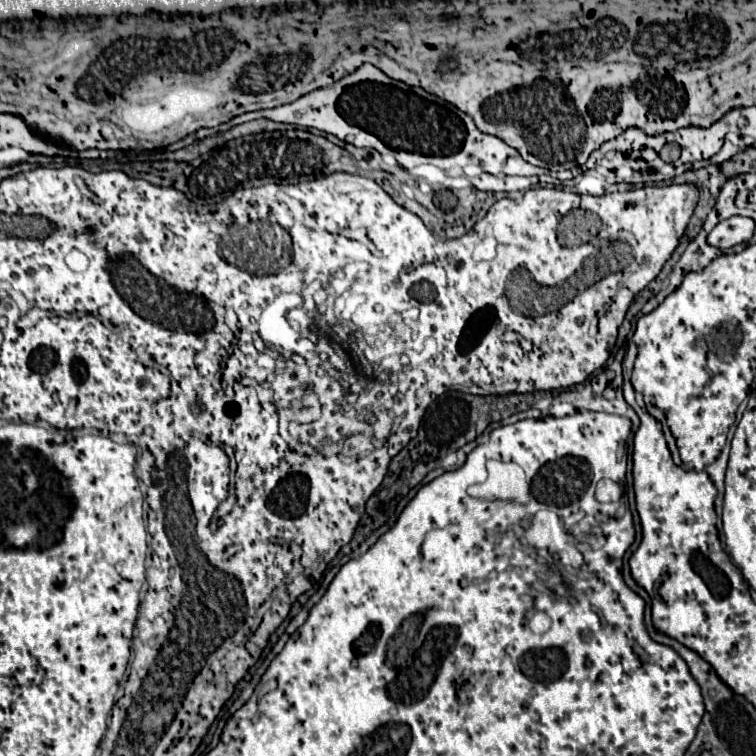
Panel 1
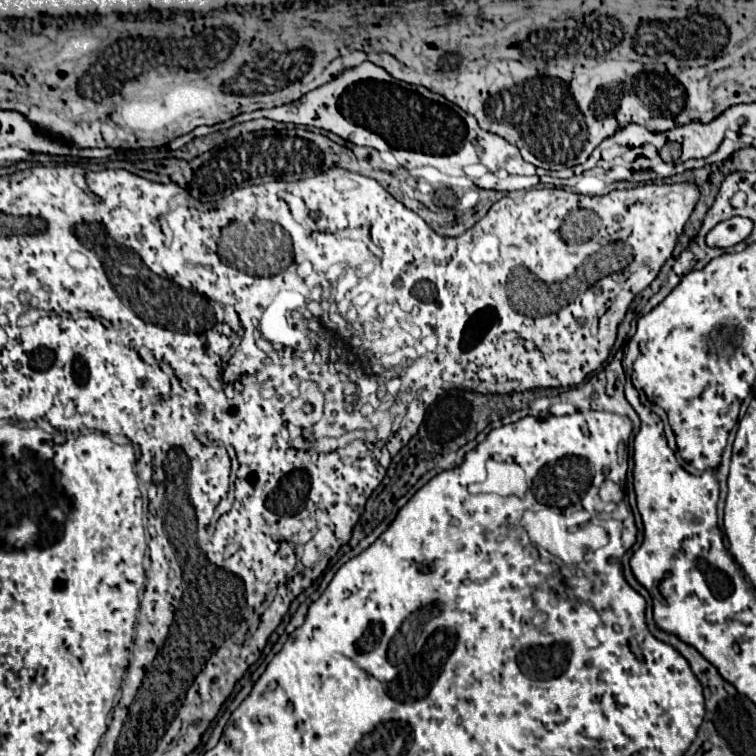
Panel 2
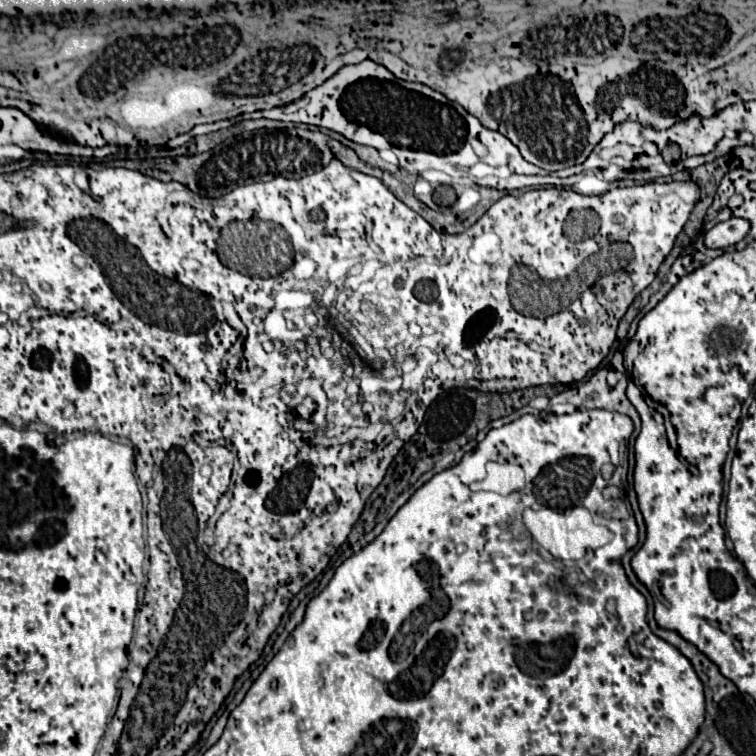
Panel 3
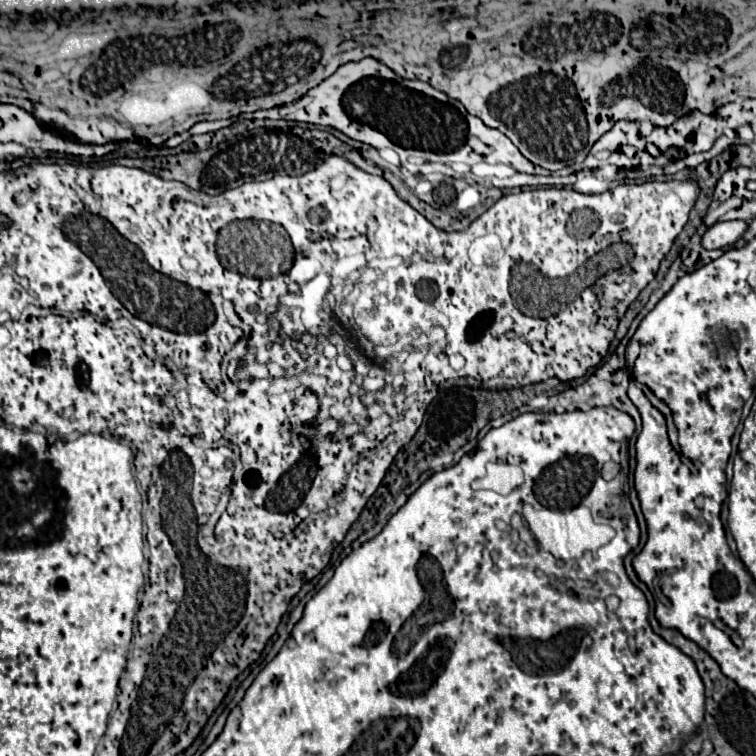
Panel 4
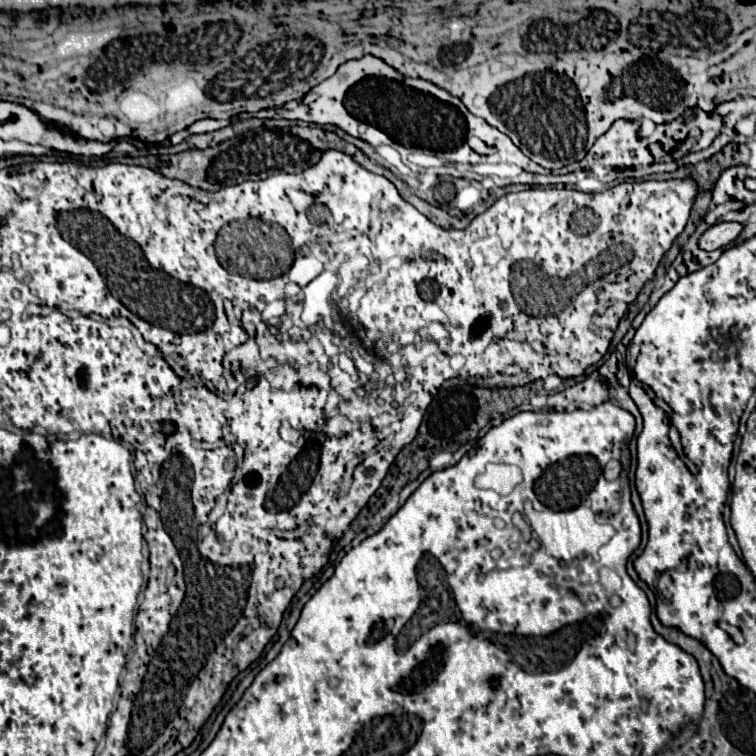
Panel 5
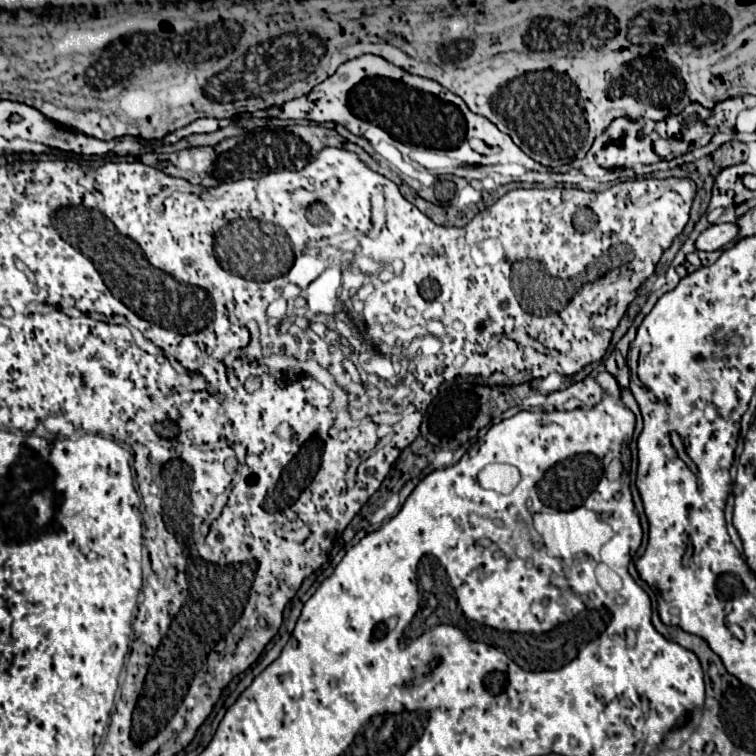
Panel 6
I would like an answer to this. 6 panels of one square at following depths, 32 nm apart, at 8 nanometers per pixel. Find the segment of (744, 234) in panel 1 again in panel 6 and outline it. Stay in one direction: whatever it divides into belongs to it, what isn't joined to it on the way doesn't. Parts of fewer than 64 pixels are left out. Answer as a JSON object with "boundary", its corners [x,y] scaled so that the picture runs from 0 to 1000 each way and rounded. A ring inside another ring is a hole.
{"boundary":[[[944,296],[937,299],[923,315],[921,315],[921,328],[923,331],[952,331],[960,323],[966,323],[974,315],[974,296]]]}

